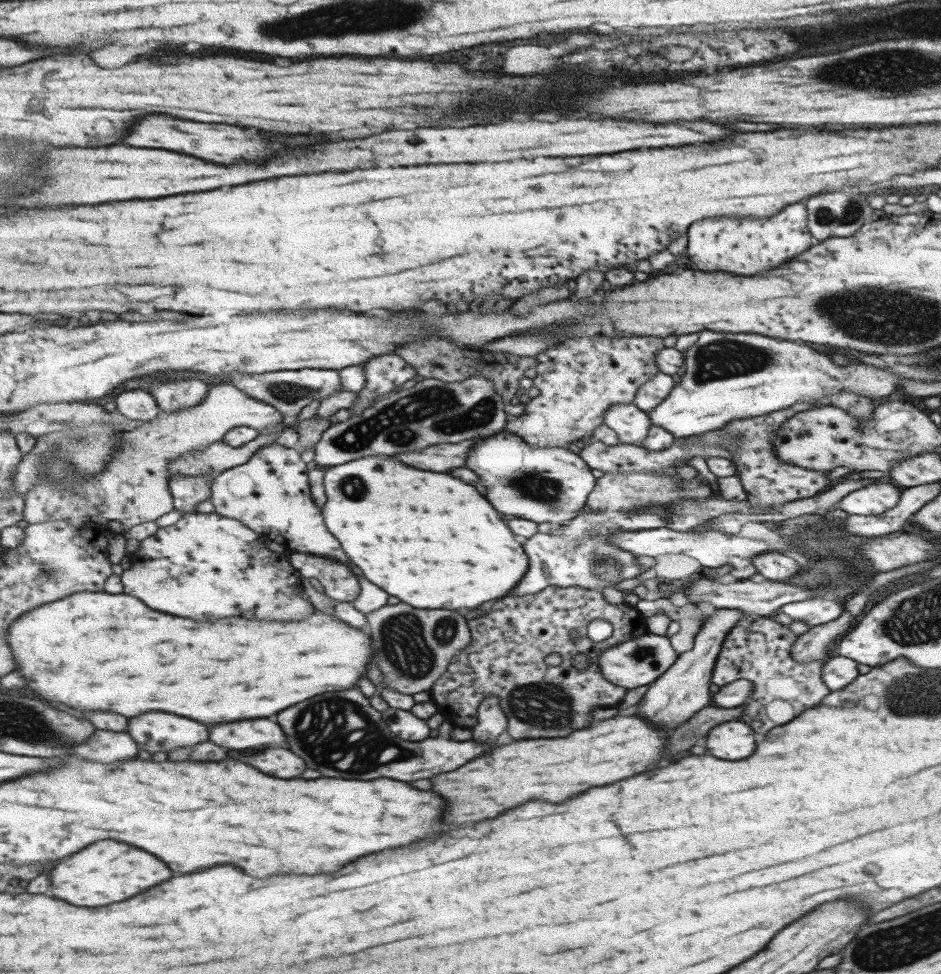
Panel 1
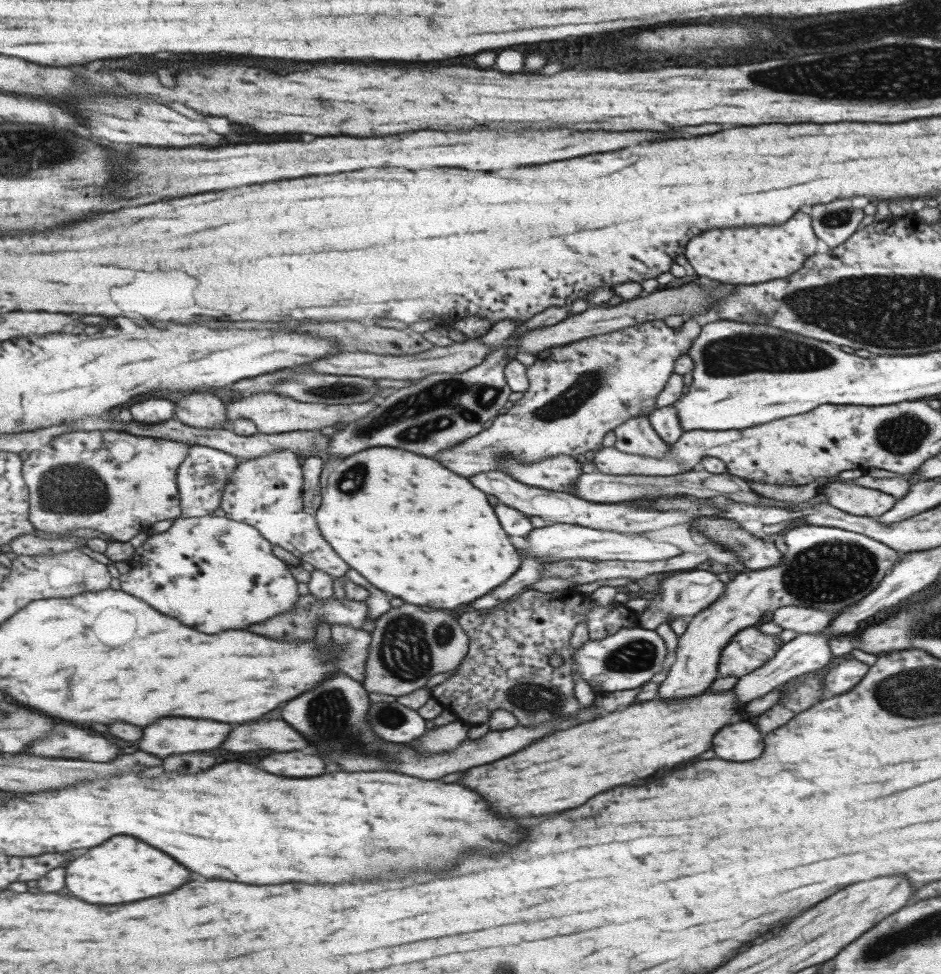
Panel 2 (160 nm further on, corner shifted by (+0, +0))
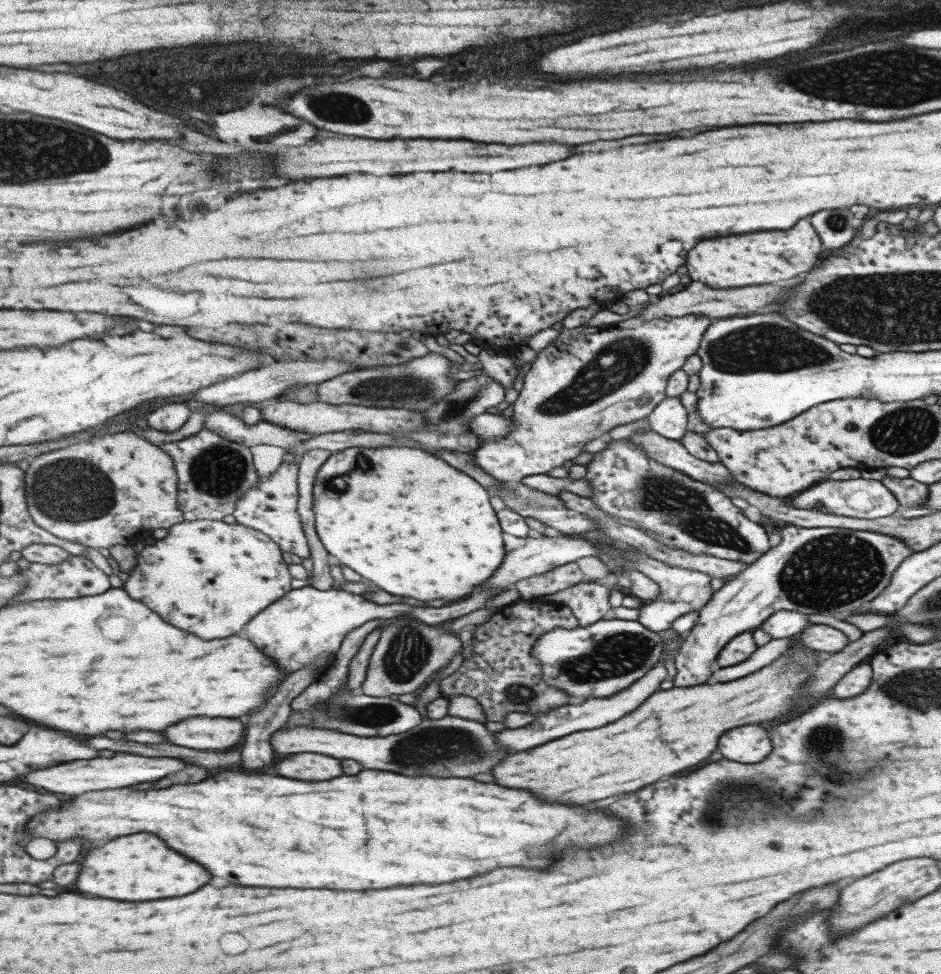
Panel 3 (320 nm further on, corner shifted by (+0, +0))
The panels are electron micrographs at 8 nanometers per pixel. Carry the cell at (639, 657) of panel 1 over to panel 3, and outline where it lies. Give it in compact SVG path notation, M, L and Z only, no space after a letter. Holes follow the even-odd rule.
M613 618L597 620L585 627L577 625L572 629L552 628L534 640L530 652L536 663L540 664L541 683L558 688L568 696L607 698L627 688L631 682L643 676L645 671L654 667L661 660L662 643L657 633L647 630L636 620Z

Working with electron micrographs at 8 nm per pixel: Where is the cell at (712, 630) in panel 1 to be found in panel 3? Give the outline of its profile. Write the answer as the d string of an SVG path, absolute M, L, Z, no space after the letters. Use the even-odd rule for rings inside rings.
M787 526L780 530L781 540L767 552L758 556L743 571L736 574L711 594L710 599L699 609L695 625L683 634L678 653L674 656L676 674L673 687L690 687L703 684L711 674L710 664L728 640L741 632L759 628L764 620L778 610L793 610L801 614L833 616L841 613L862 612L863 602L870 602L891 580L893 571L912 550L901 540L891 535L873 531L843 528L798 528Z

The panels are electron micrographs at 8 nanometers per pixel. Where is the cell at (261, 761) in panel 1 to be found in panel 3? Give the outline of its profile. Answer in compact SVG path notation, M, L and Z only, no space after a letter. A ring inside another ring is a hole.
M311 752L303 754L291 754L283 758L279 764L273 766L275 774L291 778L291 780L331 780L335 776L341 776L341 762L331 756L319 756Z

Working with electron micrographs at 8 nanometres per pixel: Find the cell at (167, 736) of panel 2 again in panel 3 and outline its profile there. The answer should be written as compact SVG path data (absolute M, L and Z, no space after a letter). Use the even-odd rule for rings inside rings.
M193 718L167 728L171 744L195 750L225 750L239 742L243 724L237 718Z

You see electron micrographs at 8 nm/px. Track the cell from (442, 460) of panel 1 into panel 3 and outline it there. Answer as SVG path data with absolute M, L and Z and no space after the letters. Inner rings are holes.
M690 314L670 317L669 320L631 317L595 328L583 324L565 329L526 365L523 386L512 404L511 412L508 412L514 427L503 439L480 442L477 449L471 452L474 463L493 478L514 483L524 476L546 474L551 468L559 468L563 462L579 456L587 442L605 438L606 433L615 426L646 419L665 397L671 373L681 369L685 359L697 350L705 329L711 323L705 316Z

